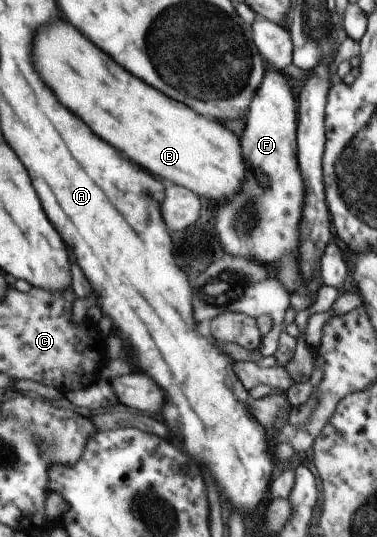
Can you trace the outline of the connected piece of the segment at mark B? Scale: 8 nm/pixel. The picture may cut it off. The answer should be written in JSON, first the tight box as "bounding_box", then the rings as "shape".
{"bounding_box":[34,22,246,202],"shape":[[[58,22],[58,26],[46,26],[38,34],[34,62],[38,62],[42,78],[54,86],[54,94],[78,118],[86,118],[110,146],[122,150],[126,158],[140,162],[150,174],[186,186],[186,190],[210,202],[224,202],[242,188],[246,165],[237,135],[215,119],[192,112],[184,104],[130,76],[70,24]]]}

